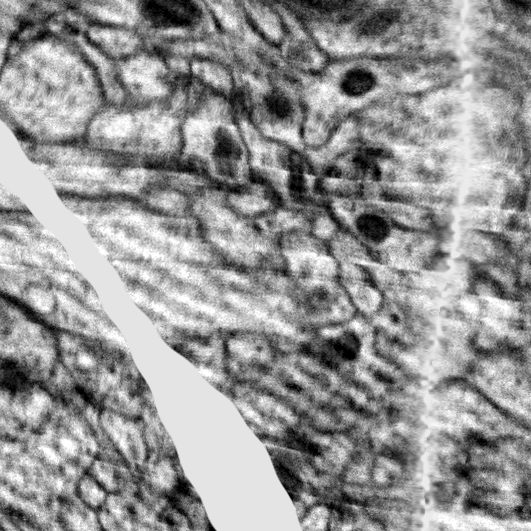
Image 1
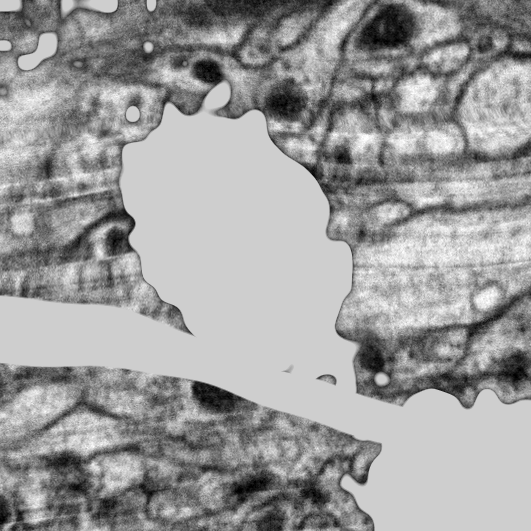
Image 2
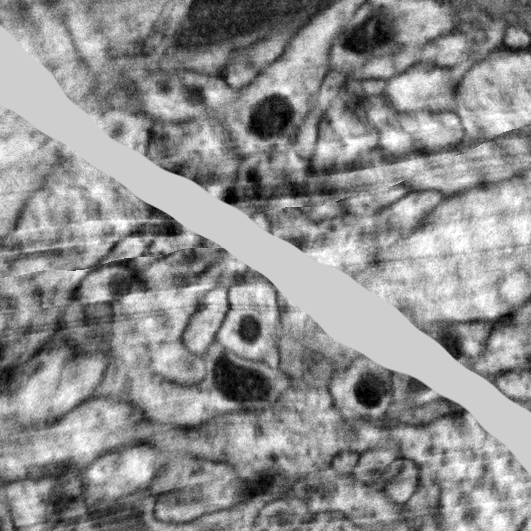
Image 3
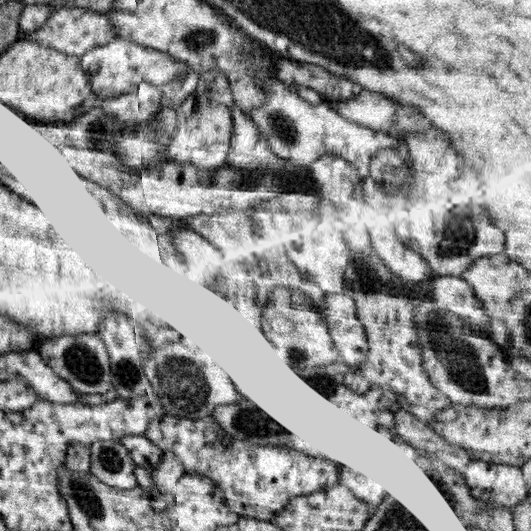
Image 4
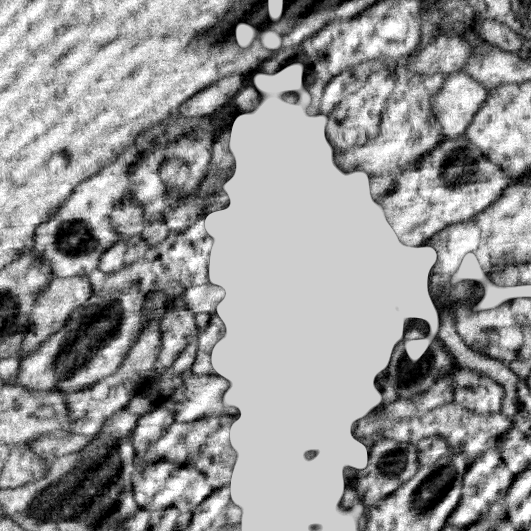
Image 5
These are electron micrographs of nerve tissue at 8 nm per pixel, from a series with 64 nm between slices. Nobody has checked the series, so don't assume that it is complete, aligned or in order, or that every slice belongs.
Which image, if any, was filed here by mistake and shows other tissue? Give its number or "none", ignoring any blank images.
none

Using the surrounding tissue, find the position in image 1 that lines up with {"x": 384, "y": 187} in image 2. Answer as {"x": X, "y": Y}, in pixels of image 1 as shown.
{"x": 178, "y": 175}

